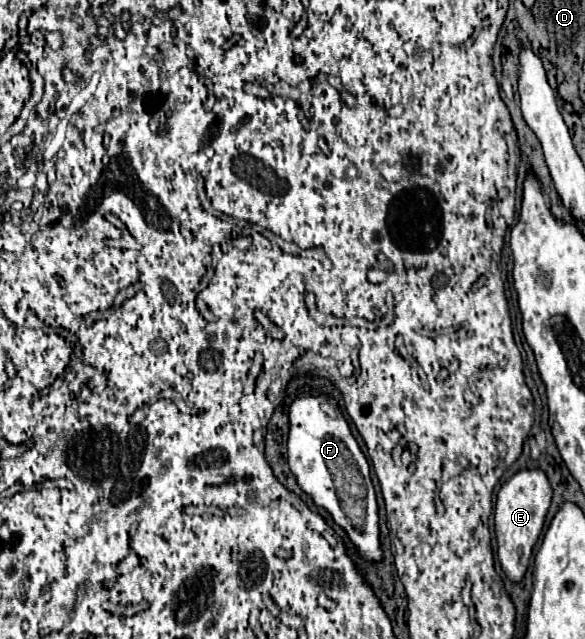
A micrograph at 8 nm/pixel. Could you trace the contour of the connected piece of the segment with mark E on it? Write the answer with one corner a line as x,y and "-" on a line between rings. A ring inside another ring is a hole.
523,468
515,472
497,492
497,504
495,504
495,538
497,538
497,554
501,560
501,566
505,574
519,582
529,566
529,558
533,552
533,546
543,530
547,510
551,506
551,484
541,468

